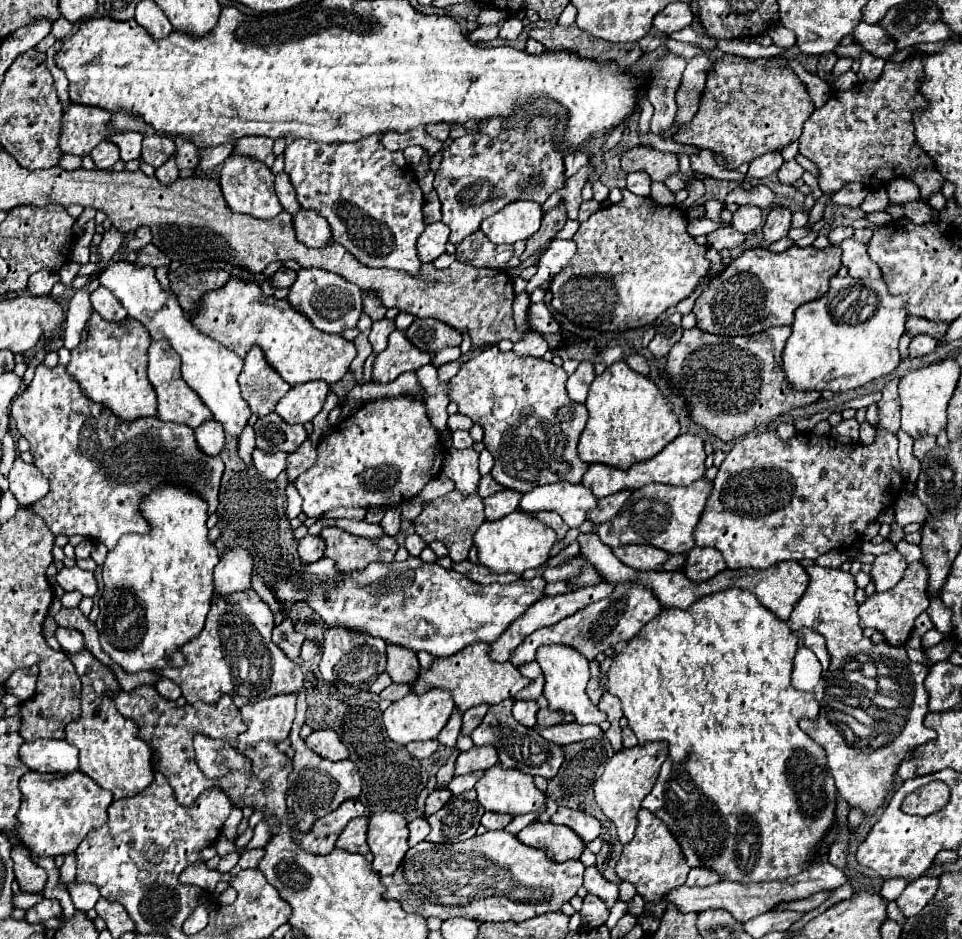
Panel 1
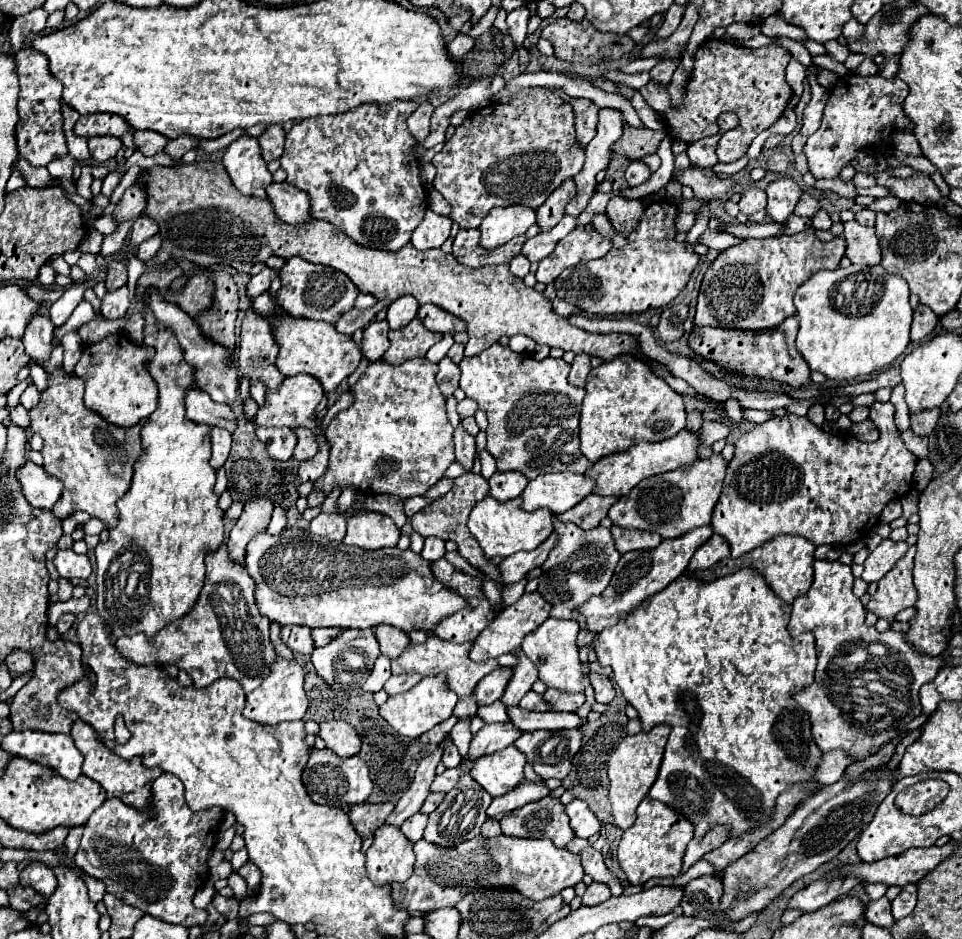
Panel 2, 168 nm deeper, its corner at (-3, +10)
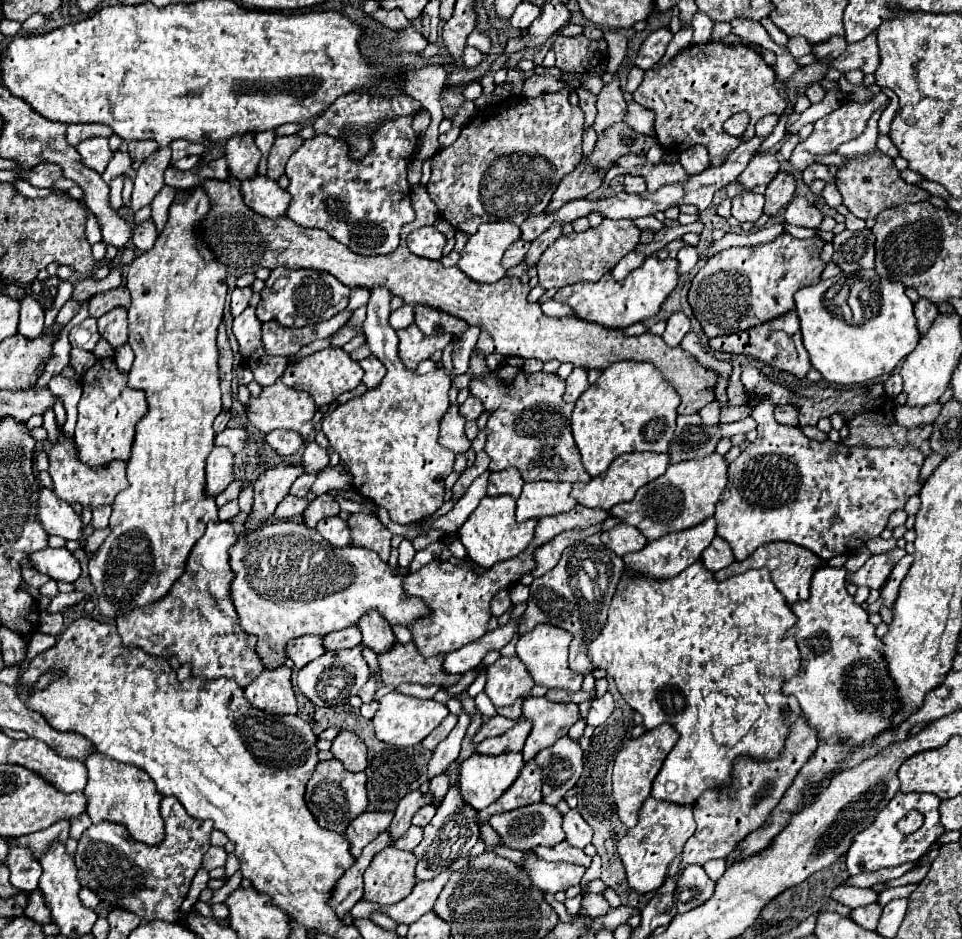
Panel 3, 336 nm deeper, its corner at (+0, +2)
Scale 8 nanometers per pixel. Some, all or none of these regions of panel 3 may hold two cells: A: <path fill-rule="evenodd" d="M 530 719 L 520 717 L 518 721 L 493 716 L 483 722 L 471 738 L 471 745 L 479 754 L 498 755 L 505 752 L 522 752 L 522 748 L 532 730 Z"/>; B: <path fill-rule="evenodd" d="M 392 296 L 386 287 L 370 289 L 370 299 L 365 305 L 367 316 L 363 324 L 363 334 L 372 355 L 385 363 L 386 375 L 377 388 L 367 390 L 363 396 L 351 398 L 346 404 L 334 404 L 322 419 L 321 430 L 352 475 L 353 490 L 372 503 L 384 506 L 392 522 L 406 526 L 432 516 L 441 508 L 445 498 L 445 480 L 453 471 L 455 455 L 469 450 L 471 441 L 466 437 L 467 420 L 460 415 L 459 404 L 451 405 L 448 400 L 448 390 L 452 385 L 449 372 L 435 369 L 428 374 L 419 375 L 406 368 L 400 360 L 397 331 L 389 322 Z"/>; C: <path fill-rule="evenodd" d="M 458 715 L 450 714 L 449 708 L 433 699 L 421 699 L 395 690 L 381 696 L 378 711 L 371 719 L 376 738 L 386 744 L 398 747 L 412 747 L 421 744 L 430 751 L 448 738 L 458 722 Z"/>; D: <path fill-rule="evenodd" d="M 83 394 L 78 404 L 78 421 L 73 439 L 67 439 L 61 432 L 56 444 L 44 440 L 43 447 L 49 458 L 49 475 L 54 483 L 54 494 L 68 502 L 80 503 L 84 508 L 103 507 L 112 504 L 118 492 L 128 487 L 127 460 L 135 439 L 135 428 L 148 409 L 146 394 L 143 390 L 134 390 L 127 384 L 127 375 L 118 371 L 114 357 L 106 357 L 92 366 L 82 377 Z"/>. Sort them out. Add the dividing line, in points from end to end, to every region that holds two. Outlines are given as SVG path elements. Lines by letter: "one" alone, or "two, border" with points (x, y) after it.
A: two, border (515, 721), (508, 730), (498, 735), (486, 737), (477, 747)
B: two, border (451, 405), (439, 419), (437, 441), (455, 454)
C: two, border (449, 713), (434, 728), (422, 742)
D: two, border (73, 439), (76, 456), (83, 463), (91, 467), (100, 468), (114, 460), (126, 462)

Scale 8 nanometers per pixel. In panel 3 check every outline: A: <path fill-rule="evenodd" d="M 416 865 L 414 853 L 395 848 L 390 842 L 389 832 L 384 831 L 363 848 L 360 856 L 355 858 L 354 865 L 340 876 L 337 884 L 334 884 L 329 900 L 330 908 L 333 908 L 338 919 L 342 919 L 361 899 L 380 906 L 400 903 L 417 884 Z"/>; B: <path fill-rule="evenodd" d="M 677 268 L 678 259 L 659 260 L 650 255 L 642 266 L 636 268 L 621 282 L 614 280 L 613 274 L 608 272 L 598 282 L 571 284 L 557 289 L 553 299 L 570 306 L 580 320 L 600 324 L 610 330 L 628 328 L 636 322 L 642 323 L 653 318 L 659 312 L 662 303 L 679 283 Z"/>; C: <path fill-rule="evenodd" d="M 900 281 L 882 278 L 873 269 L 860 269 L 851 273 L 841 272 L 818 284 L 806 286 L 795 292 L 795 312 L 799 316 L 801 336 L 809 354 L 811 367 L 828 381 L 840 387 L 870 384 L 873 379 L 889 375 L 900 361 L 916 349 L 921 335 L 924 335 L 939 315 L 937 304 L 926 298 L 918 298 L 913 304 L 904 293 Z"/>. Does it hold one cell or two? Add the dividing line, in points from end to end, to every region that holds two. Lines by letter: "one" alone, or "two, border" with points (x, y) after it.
A: two, border (391, 844), (384, 847), (371, 860), (363, 872), (363, 898)
B: one
C: two, border (913, 304), (912, 311), (920, 335)

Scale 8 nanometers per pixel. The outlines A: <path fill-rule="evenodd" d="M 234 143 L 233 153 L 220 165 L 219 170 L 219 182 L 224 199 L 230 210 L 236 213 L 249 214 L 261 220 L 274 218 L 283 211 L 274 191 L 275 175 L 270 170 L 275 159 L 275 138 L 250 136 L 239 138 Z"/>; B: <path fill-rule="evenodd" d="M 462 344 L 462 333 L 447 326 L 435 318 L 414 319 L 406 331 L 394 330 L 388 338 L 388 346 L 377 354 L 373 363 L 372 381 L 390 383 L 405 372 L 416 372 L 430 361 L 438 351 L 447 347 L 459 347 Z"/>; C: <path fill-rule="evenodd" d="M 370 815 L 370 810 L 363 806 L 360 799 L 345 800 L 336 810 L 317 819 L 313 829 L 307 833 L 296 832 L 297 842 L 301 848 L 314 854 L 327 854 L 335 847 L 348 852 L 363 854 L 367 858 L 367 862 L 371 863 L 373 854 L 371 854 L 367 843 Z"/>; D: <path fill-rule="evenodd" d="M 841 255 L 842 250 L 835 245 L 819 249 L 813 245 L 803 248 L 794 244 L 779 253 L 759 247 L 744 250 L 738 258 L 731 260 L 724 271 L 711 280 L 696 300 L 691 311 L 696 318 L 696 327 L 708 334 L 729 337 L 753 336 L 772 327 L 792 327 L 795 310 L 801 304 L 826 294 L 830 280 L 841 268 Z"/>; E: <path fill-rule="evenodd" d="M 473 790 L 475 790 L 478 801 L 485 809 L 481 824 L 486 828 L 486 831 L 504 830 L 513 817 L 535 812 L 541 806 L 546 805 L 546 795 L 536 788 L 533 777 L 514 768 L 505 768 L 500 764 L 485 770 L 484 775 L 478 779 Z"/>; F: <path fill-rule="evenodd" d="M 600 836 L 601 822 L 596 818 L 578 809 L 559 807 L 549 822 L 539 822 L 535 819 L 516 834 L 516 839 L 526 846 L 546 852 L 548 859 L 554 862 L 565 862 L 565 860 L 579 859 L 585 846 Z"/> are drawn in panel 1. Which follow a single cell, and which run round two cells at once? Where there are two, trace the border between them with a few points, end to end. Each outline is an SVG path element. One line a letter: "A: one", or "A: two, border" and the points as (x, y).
A: two, border (232, 153), (249, 155), (269, 167)
B: two, border (405, 331), (405, 335), (418, 348), (430, 351), (433, 354)
C: two, border (369, 816), (361, 815), (354, 817), (337, 835), (334, 842), (335, 846)
D: one
E: two, border (485, 811), (508, 813), (512, 817)
F: two, border (549, 822), (566, 825), (585, 845)

